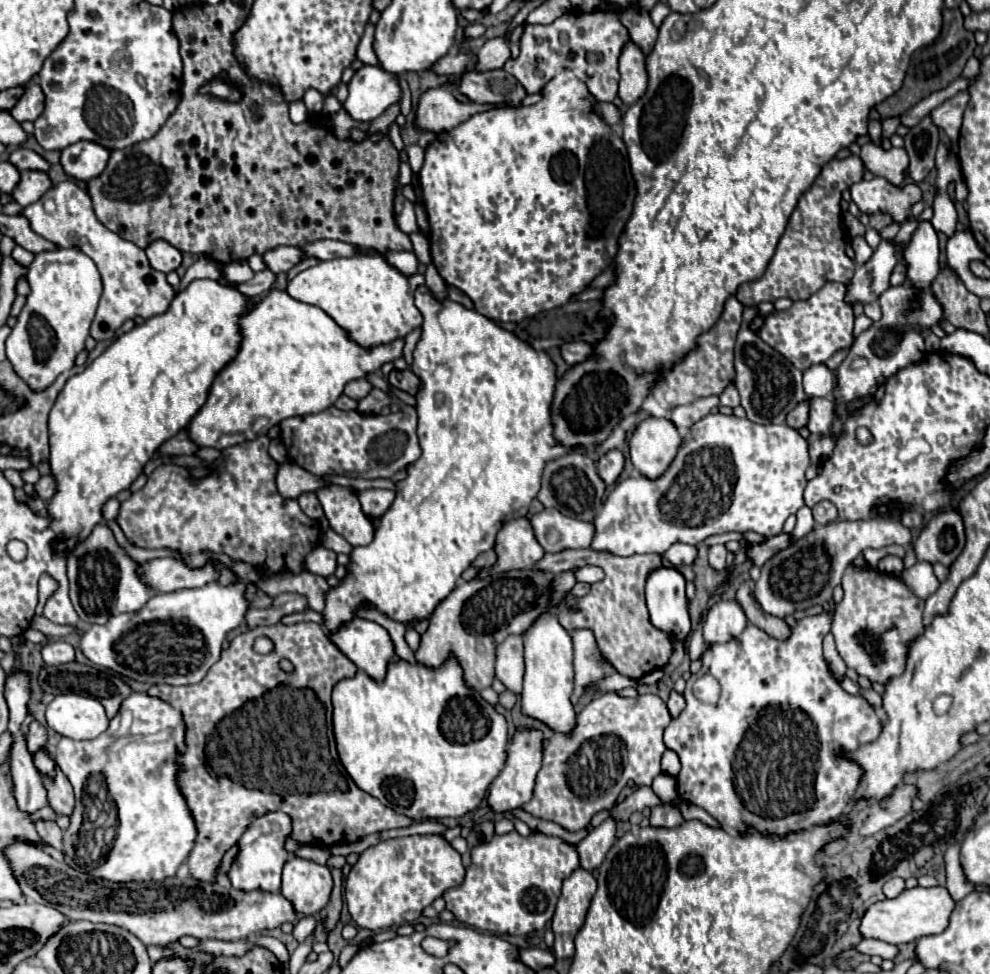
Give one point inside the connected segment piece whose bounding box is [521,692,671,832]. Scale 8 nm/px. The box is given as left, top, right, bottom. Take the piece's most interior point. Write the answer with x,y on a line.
616,739

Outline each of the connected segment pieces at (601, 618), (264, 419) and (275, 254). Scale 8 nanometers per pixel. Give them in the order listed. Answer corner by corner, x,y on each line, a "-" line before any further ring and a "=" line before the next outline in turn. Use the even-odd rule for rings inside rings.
561,550
557,554
545,554
541,562
533,566
533,570
541,570
551,577
583,567
583,564
595,564
603,568
605,580
591,586
589,594
583,596
575,608
569,606
567,610
559,612
559,622
571,632
575,628
589,628
595,634
601,658
609,662
621,676
639,680
643,674
649,674
657,668
663,668
671,656
671,640
665,632
657,630
649,622
647,606
645,606
645,578
655,570
661,568
659,554
633,554
627,558
611,556
607,552
593,552
585,550
=
271,290
255,304
253,312
241,318
241,334
243,342
239,354
217,374
207,402
189,424
189,436
197,446
223,450
227,446
241,444
245,440
257,438
259,434
265,434
285,418
317,414
335,404
335,400
343,394
347,382
375,374
383,364
399,358
403,350
403,340
363,348
353,342
347,330
343,330
319,306
299,302
281,290
=
277,246
277,250
267,250
261,258
269,270
289,272
301,260
301,250
293,246

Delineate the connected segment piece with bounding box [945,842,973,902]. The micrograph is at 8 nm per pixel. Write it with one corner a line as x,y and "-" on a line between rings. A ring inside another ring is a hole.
955,842
947,848
945,852
945,876
947,876
947,884
945,888
949,890
951,898
955,902
959,902
961,898
965,898
971,890
973,890
973,884
969,884
963,876
963,870
961,870
961,864
959,864
959,846
961,842

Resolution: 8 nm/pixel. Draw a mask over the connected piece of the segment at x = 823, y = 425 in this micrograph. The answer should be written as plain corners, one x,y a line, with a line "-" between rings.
809,398
809,422
807,428
813,436
823,434
833,422
833,402
829,398

